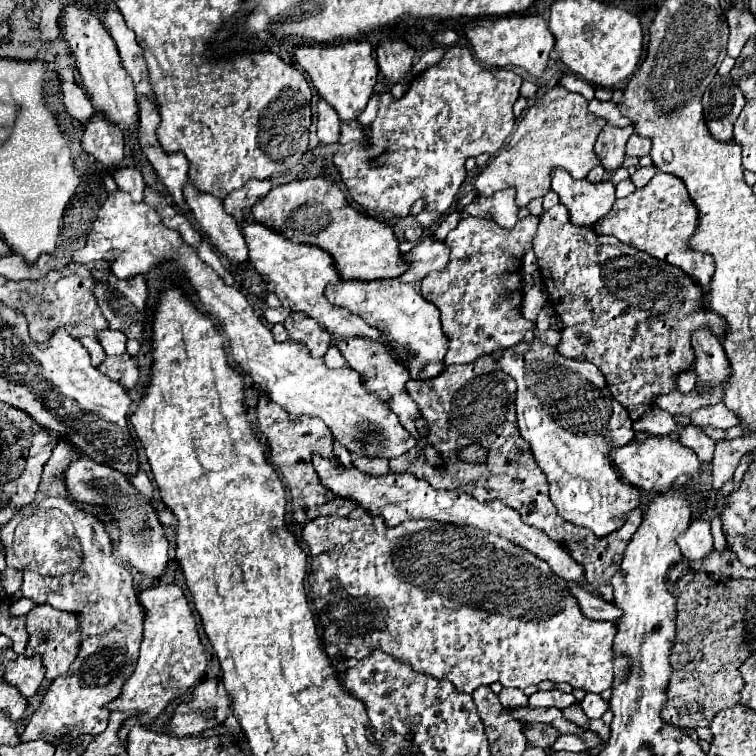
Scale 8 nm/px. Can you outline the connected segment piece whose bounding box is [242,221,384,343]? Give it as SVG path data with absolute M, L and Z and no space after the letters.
M244 221L242 235L248 245L248 261L260 275L264 275L268 279L270 285L274 283L274 291L278 293L282 307L286 307L290 311L306 313L308 317L316 319L332 337L370 337L372 341L382 343L384 335L378 333L378 329L370 327L366 321L360 321L360 317L352 315L348 309L332 305L324 297L326 285L340 279L328 253L324 253L322 249L312 247L308 243L290 241L288 237L276 233L274 229L266 227L262 223Z

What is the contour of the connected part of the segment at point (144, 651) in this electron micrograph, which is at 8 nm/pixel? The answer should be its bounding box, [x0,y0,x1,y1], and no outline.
[108,585,206,737]

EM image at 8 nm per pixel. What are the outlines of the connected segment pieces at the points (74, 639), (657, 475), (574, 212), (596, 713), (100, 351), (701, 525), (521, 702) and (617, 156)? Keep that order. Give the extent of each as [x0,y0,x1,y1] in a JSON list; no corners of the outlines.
[[24,611,80,679],[610,435,700,493],[552,169,616,225],[580,693,610,719],[80,337,106,367],[678,519,712,561],[498,687,530,709],[596,123,634,173]]

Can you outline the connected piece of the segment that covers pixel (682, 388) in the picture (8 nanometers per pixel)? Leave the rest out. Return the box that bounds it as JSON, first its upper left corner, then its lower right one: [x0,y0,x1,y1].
[676,369,696,393]

